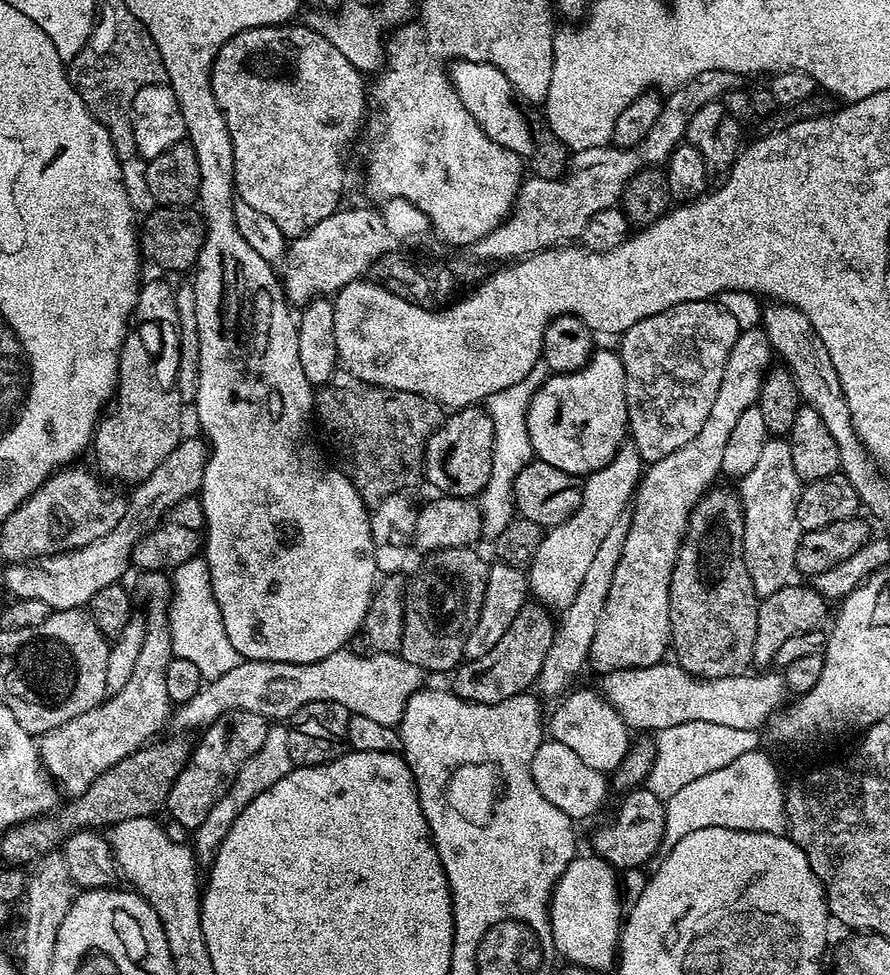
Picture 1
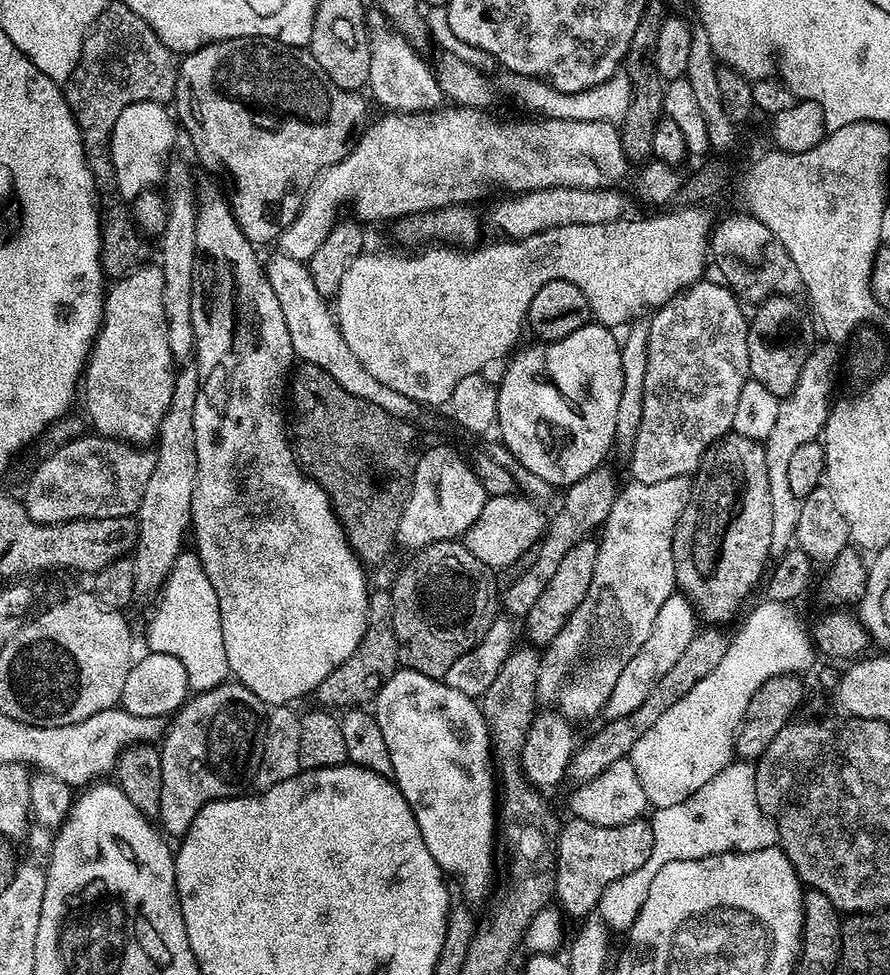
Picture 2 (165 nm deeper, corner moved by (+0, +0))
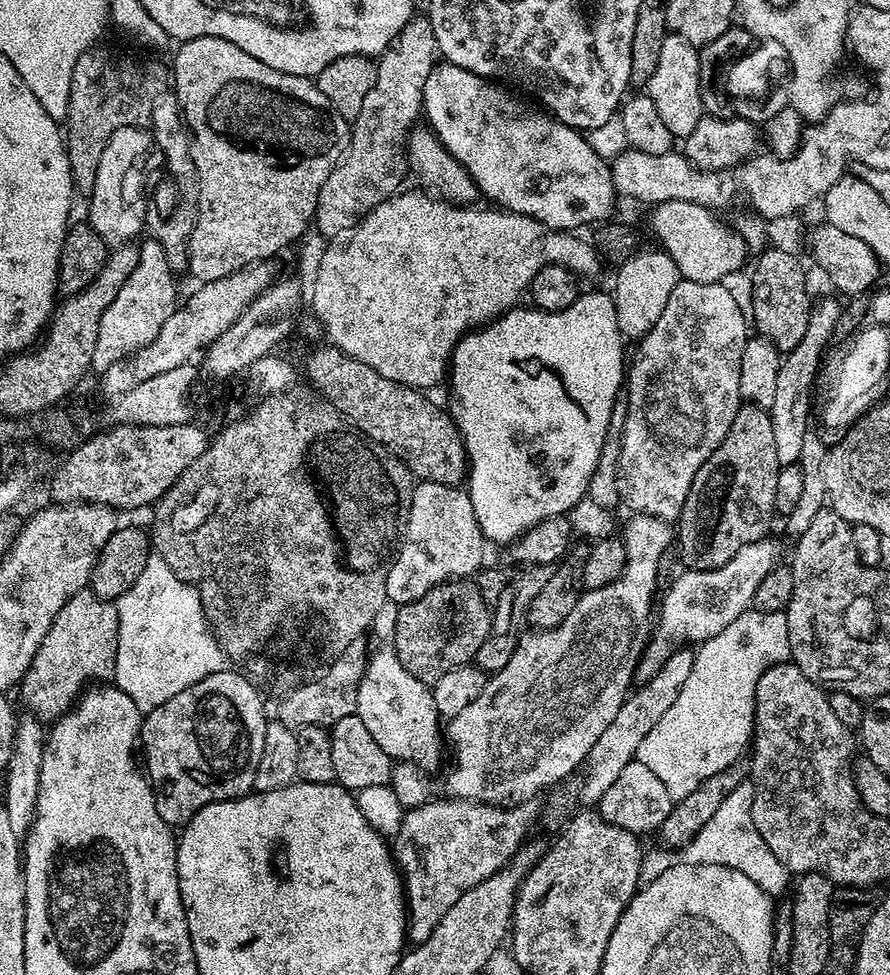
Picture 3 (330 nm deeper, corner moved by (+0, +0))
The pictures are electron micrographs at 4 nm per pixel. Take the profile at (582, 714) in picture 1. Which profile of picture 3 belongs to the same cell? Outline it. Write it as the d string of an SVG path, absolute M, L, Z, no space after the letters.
M765 538L744 546L726 566L718 567L714 571L685 569L671 584L661 610L659 607L656 629L636 666L636 680L639 683L643 684L652 678L675 648L687 644L701 644L749 611L759 583L781 561L780 546L772 539Z

